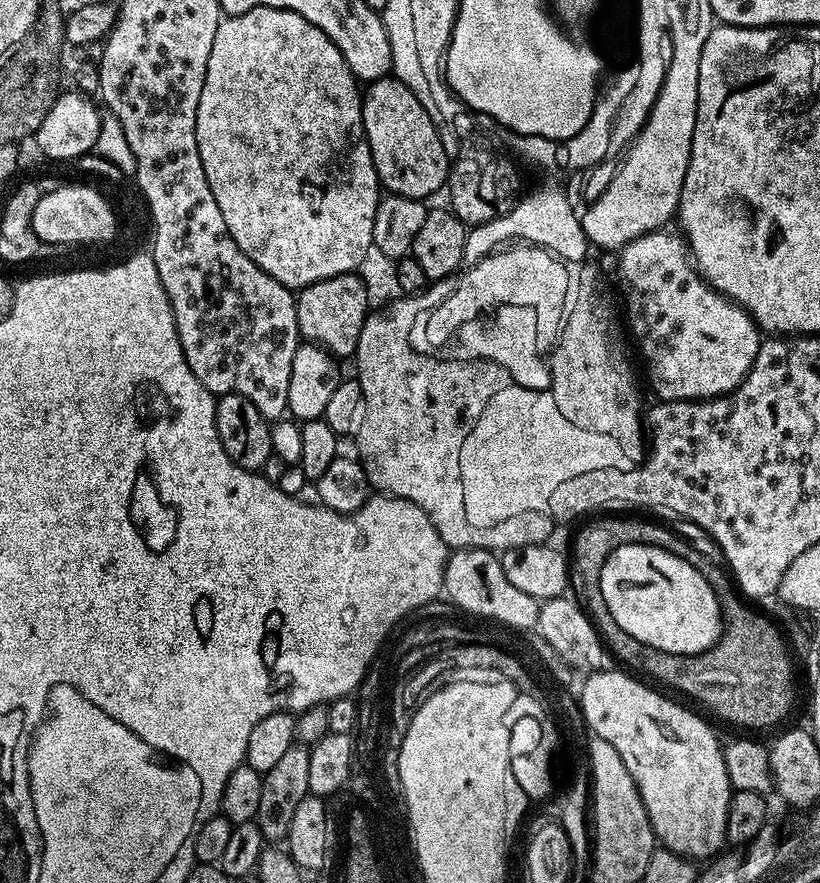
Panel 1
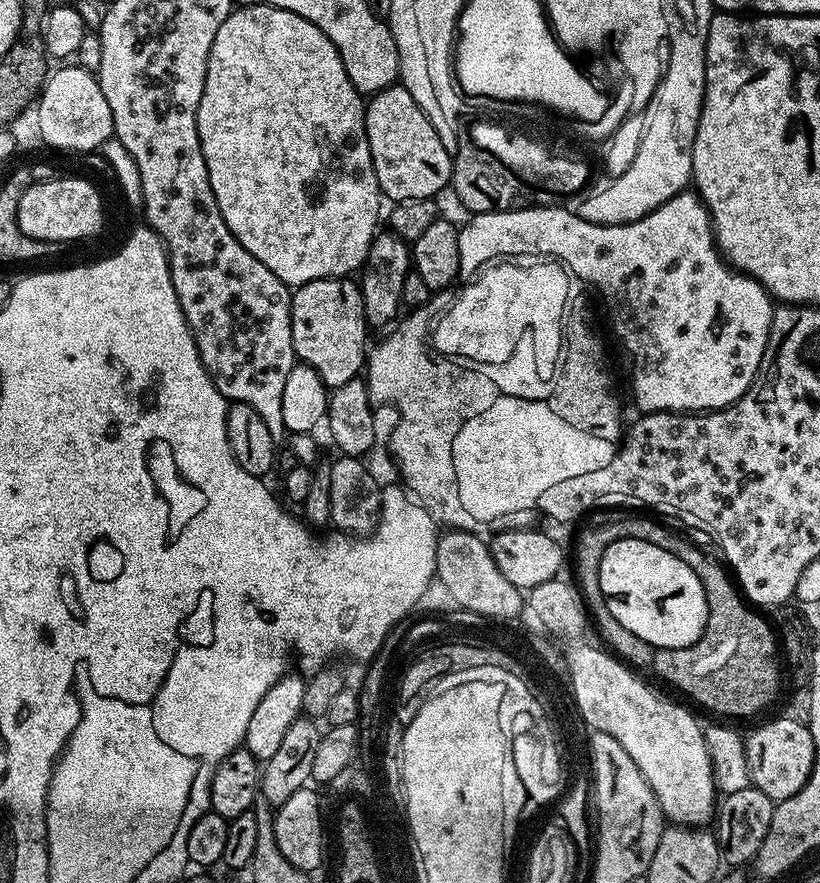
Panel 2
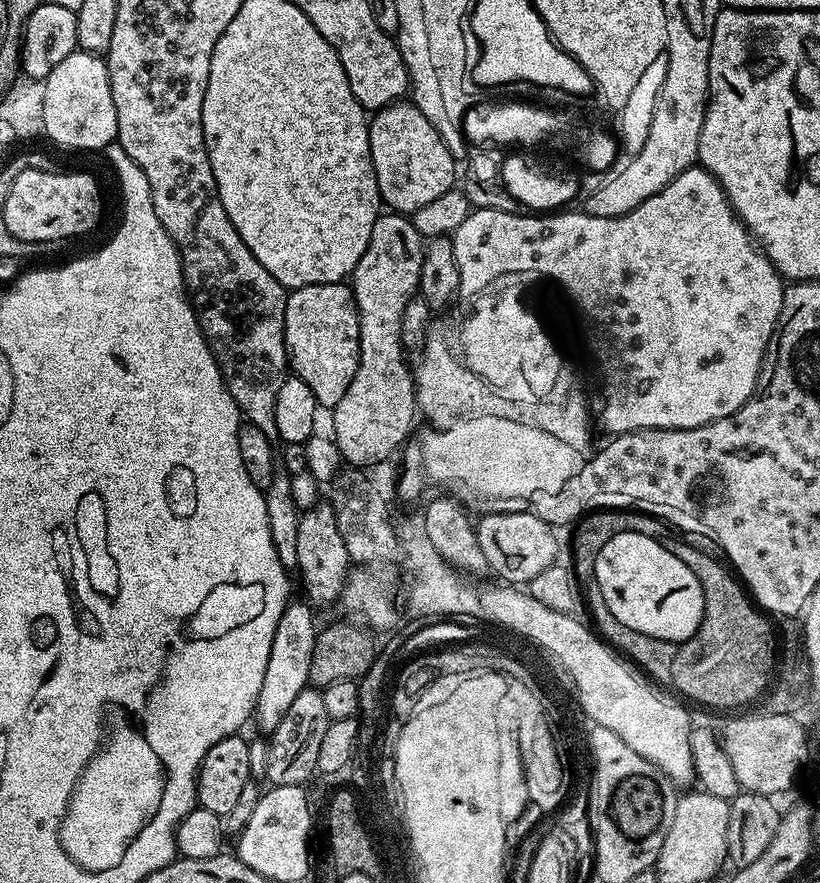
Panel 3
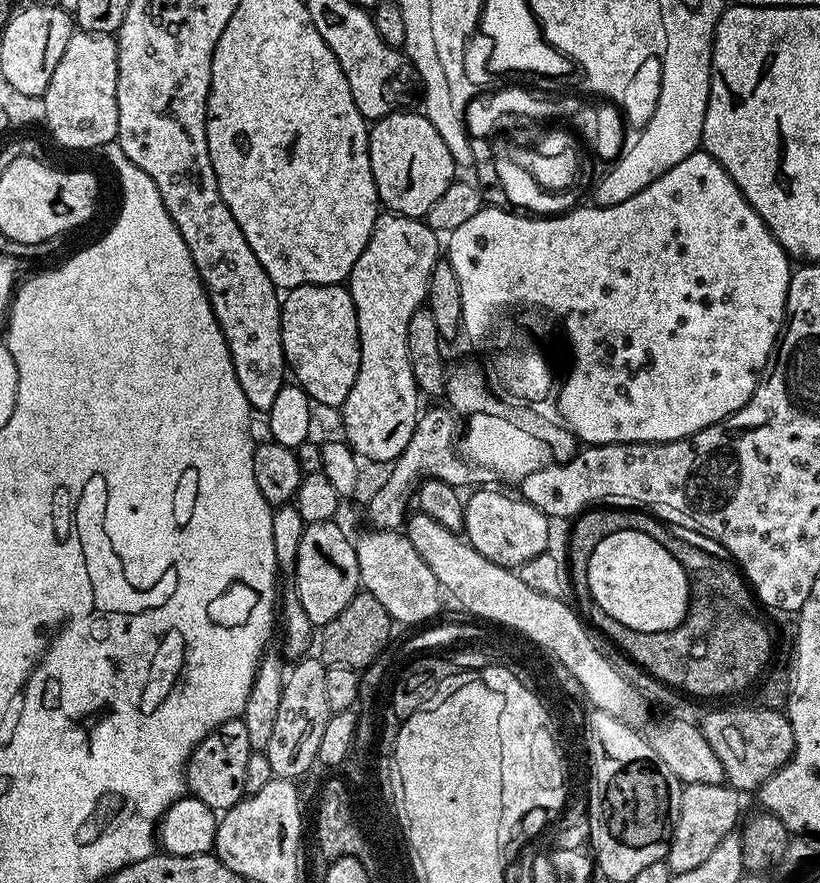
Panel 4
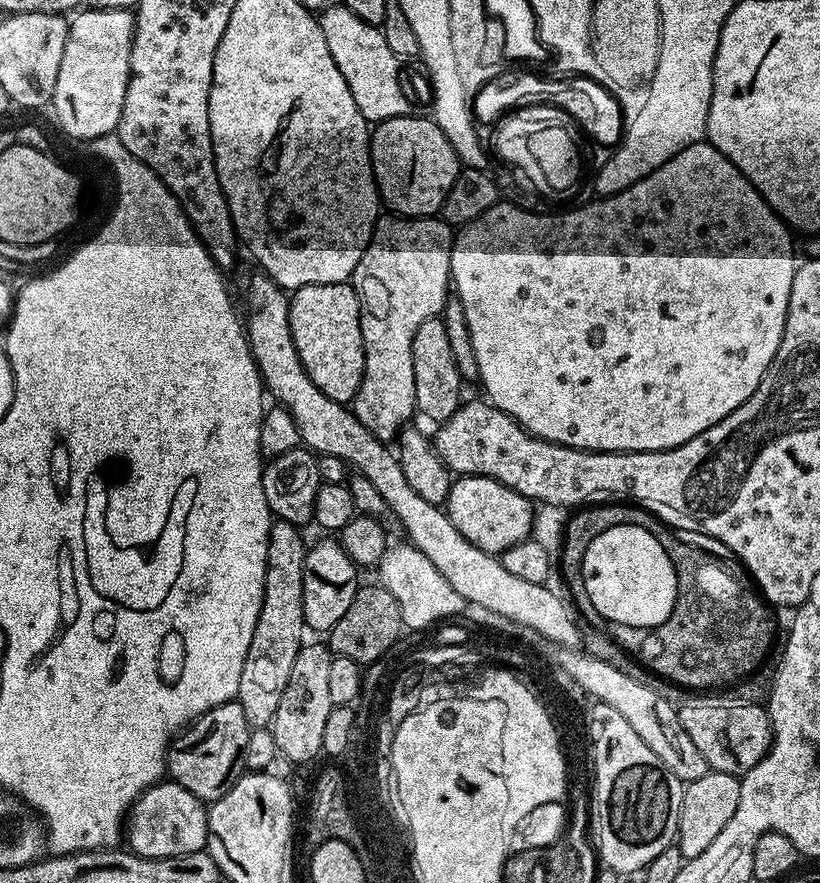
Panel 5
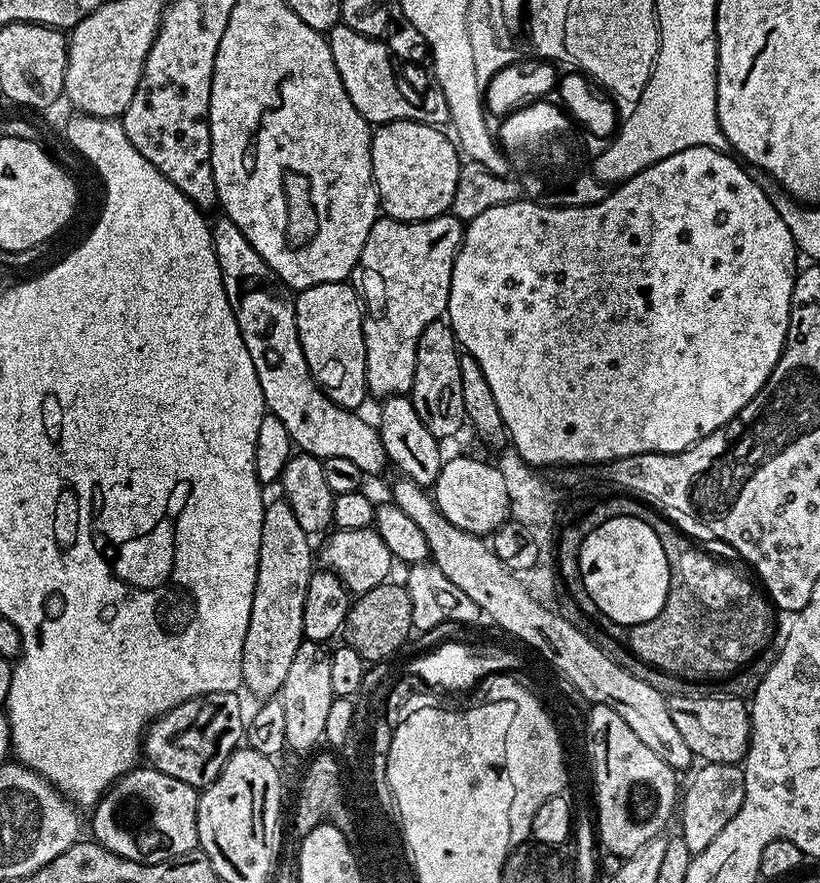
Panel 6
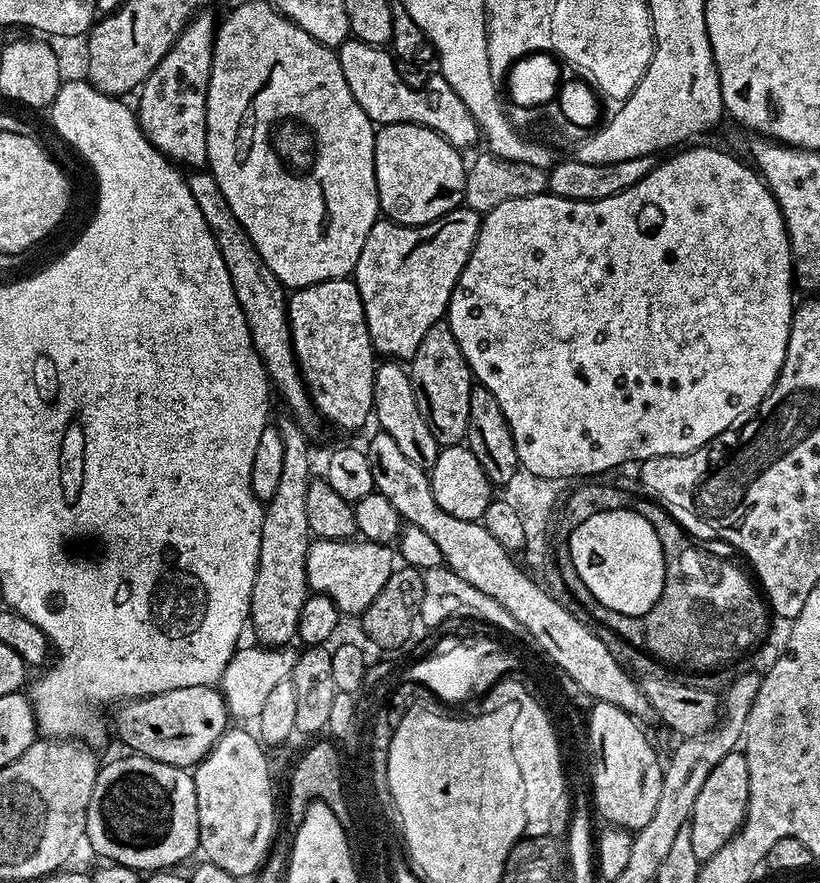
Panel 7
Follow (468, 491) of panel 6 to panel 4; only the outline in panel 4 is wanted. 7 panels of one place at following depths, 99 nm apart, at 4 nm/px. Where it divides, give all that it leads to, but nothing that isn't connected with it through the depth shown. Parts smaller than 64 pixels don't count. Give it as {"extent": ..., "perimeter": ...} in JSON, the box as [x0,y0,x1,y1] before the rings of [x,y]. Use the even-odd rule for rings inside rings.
{"extent":[462,488,548,570],"perimeter":[[[484,488],[467,497],[462,532],[482,558],[490,558],[490,562],[503,568],[518,570],[530,562],[530,558],[538,558],[538,554],[547,551],[548,519],[529,500],[519,495],[507,496],[504,492],[491,492]]]}

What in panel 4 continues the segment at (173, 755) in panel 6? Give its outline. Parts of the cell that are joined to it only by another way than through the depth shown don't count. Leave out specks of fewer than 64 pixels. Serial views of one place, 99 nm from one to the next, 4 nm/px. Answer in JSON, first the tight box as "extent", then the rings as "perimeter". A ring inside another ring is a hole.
{"extent":[186,719,252,812],"perimeter":[[[243,719],[222,722],[189,756],[186,769],[187,791],[210,806],[213,812],[229,812],[246,795],[246,762],[250,762],[252,753]]]}

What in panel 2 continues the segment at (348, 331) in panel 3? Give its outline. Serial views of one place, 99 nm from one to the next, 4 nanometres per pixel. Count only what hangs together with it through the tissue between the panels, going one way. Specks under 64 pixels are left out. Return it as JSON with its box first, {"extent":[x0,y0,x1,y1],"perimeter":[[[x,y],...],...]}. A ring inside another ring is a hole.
{"extent":[291,278,370,390],"perimeter":[[[322,278],[314,282],[299,285],[291,293],[292,298],[292,345],[299,363],[310,366],[322,378],[322,382],[330,390],[346,386],[346,382],[357,379],[366,364],[366,347],[370,325],[364,317],[364,299],[360,293],[360,285],[355,279]]]}

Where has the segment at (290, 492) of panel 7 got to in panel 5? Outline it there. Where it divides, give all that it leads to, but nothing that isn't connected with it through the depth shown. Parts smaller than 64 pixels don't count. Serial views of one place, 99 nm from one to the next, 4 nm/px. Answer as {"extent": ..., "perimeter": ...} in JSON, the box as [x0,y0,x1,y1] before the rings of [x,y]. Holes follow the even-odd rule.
{"extent":[237,520,306,728],"perimeter":[[[285,520],[273,521],[268,532],[266,574],[264,575],[262,610],[259,611],[258,622],[255,623],[254,635],[246,658],[243,660],[242,675],[239,678],[237,703],[242,706],[249,727],[262,728],[271,725],[273,715],[281,702],[282,691],[290,678],[291,667],[297,658],[298,650],[304,643],[303,632],[306,632],[304,611],[302,610],[302,574],[306,544],[303,544],[297,525]]]}

